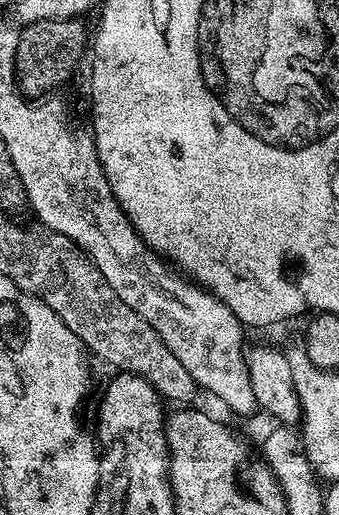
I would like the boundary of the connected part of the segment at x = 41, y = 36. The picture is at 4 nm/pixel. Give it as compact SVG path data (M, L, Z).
M80 18L38 20L27 23L20 30L16 49L16 85L25 98L40 100L59 91L56 89L75 72L90 42L90 30L82 23Z

